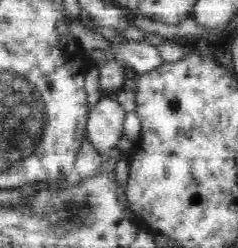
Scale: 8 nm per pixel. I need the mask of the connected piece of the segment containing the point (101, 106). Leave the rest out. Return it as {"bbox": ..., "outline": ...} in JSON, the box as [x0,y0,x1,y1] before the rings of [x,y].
{"bbox":[86,95,125,155],"outline":[[[106,95],[90,108],[86,134],[93,148],[101,155],[117,147],[123,134],[125,111],[117,98]]]}

